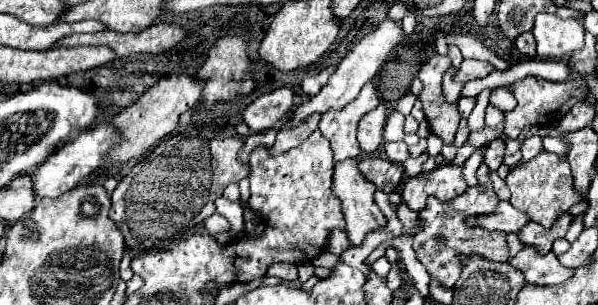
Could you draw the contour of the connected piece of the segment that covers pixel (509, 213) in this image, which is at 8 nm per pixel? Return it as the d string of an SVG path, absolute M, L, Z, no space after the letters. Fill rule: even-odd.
M501 201L495 207L495 215L481 215L481 217L469 217L469 227L481 227L487 231L501 231L501 233L517 233L521 227L525 227L529 217L525 213L513 209L507 201Z

